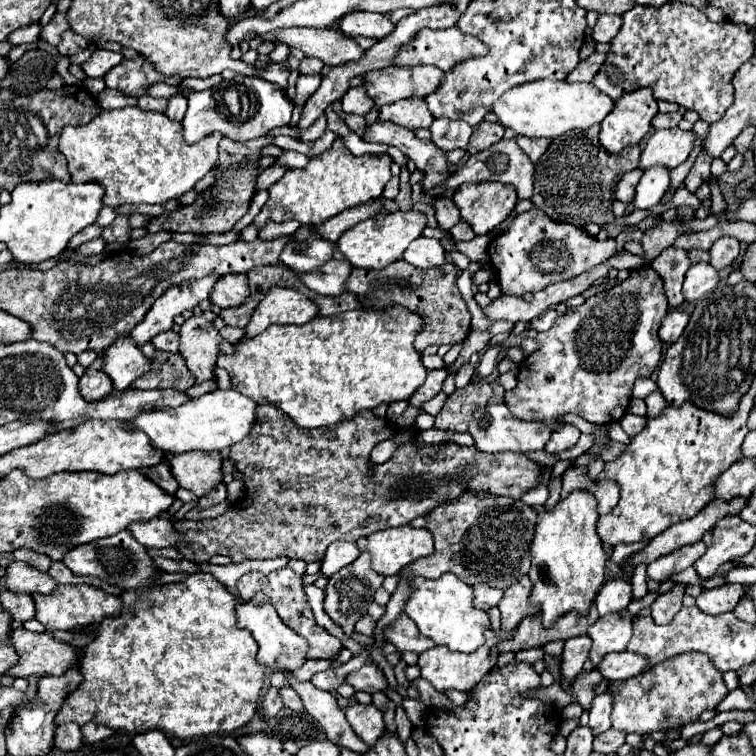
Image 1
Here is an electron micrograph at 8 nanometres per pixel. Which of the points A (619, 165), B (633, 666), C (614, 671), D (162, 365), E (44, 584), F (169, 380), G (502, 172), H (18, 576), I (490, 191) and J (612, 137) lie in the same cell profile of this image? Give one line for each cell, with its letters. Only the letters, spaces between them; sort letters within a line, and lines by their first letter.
A
B C
D F
E H
G
I
J

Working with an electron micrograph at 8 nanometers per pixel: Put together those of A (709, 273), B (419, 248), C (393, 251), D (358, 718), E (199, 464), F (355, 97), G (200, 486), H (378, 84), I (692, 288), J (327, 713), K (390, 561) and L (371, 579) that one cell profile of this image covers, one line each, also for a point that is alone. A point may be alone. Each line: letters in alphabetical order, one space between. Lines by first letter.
A I
B
C
D
E G
F
H
J
K
L

